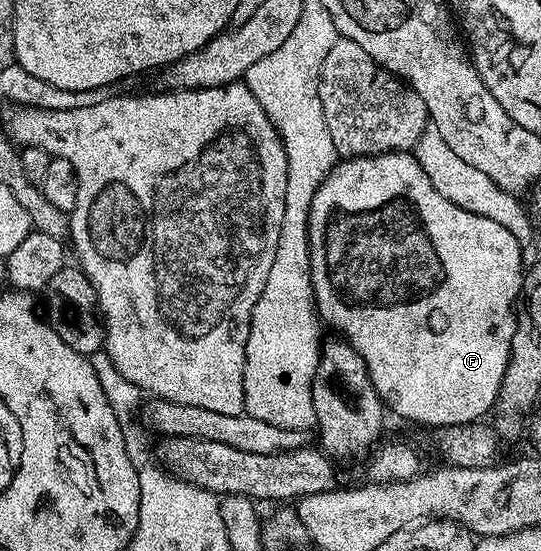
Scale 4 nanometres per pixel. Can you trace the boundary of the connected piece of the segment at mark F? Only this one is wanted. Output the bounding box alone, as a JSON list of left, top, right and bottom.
[308,151,524,429]

